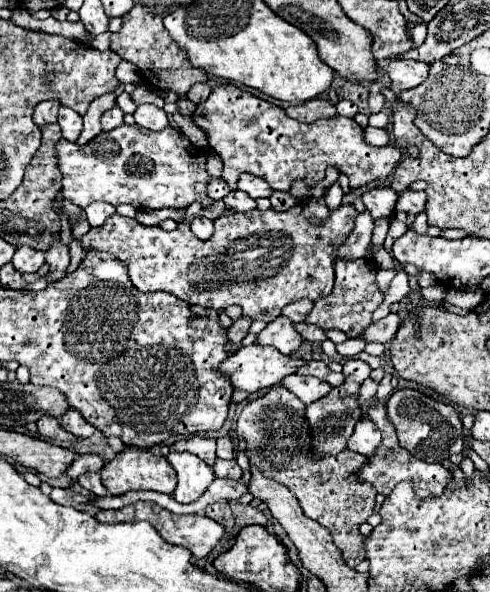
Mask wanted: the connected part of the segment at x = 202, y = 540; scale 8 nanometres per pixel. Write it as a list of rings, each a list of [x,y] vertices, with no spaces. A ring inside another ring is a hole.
[[[133,503],[133,505],[127,505],[123,509],[117,509],[117,511],[99,511],[95,515],[97,521],[101,523],[129,523],[129,521],[149,521],[161,537],[167,539],[167,543],[173,543],[173,545],[181,545],[181,547],[187,547],[191,553],[193,553],[193,561],[197,559],[203,559],[207,557],[207,553],[217,545],[217,541],[223,537],[223,527],[209,519],[209,517],[201,517],[201,515],[175,515],[155,503]]]

